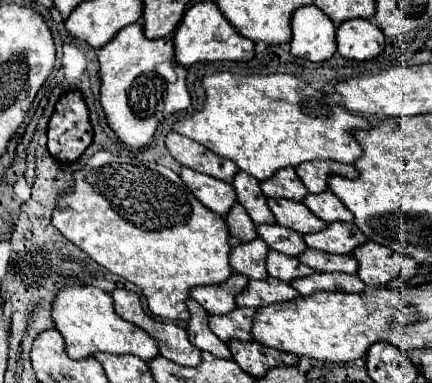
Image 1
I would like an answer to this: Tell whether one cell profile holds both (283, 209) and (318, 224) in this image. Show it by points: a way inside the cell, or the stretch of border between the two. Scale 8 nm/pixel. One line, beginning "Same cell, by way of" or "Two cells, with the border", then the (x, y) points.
Same cell, by way of (301, 218)

